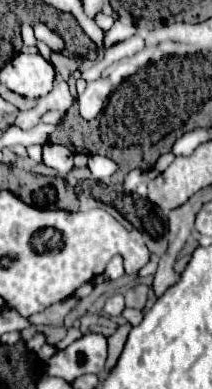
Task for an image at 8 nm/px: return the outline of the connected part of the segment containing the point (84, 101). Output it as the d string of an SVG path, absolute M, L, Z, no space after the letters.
M99 78L95 82L89 82L85 92L79 96L79 108L81 108L81 116L85 120L93 120L97 118L97 114L103 110L107 96L111 94L111 84L105 78Z

